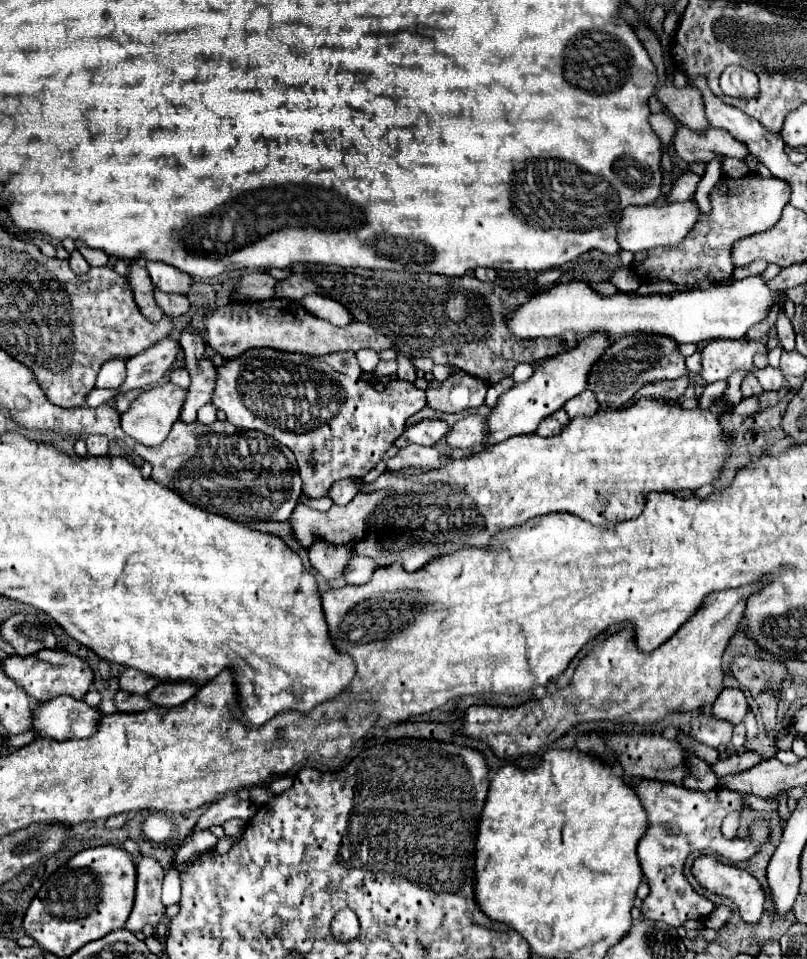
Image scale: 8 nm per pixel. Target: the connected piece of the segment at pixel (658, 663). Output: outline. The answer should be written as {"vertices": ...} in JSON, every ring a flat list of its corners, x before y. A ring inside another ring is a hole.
{"vertices":[[759,580,755,584,745,584,741,588,711,592,705,598,705,602,701,604,701,608,667,642,663,642,663,646,659,646,651,654,643,652,637,646,635,632,631,628,623,628,623,630,611,634,605,642,595,644,595,648,579,660,575,674,571,678,571,684,567,688,547,694,547,696,543,696,543,700,529,700,517,708,471,706,465,712,465,722,459,732,465,736,471,736,471,738,485,740,493,748,497,758,515,758,519,754,539,752,541,746,551,744,553,740,557,740,561,734,569,732,579,722,613,720,613,722,645,724,645,722,661,720,667,712,673,712,673,710,695,710,695,708,703,708,705,704,713,704,723,690,723,668,721,668,723,652,743,620,747,598,753,592,761,590,765,584,767,584,767,580]]}

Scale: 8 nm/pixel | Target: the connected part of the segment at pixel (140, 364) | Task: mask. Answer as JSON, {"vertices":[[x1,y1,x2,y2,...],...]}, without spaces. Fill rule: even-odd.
{"vertices":[[165,336,163,340,157,340,151,348,129,358,127,360,127,380,121,386,121,392,157,384,177,360,179,350,181,348,177,340,173,340,171,336]]}

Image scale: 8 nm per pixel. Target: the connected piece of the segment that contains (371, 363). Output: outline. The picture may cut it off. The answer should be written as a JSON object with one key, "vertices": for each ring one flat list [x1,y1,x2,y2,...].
{"vertices":[[361,350,361,352,357,352,357,360,359,360,361,368,371,374,379,364,379,354,373,350]]}

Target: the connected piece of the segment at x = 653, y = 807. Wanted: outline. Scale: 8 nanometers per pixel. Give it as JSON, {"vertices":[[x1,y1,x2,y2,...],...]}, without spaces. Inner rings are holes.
{"vertices":[[647,780,635,786,635,790,649,814,649,828,639,840,637,848,643,874,647,876,651,888,651,894,643,900,641,906,643,916,655,922,667,922,675,928,683,926,691,918,705,919,717,906,691,888,683,876,683,864,691,852,705,848,711,848,717,854,725,854,725,858,733,864,749,860,757,852,757,846,749,846,747,840,727,840,721,834,721,822,729,812,747,810,747,806,743,806,743,794,727,788,715,788,711,792,687,792,687,788,679,788,675,784,659,784]]}

